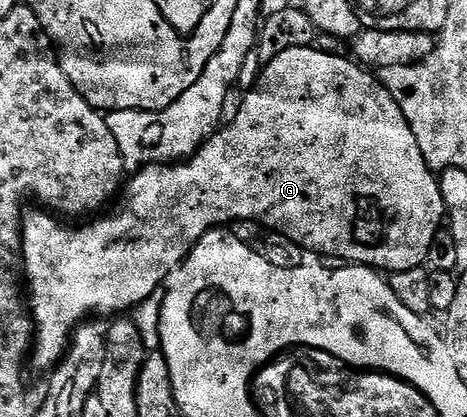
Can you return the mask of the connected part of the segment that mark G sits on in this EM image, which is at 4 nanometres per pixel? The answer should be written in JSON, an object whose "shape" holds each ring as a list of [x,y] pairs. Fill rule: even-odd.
{"shape":[[[315,46],[291,49],[273,58],[260,72],[258,83],[243,96],[245,97],[243,105],[240,106],[239,113],[232,118],[228,128],[220,127],[215,135],[211,136],[186,162],[150,164],[148,168],[138,169],[132,175],[135,177],[132,180],[130,177],[126,181],[125,191],[122,193],[123,205],[112,216],[107,216],[104,220],[89,224],[85,228],[75,229],[58,224],[63,222],[56,219],[50,211],[24,211],[23,271],[25,288],[29,293],[29,311],[33,317],[33,364],[39,368],[47,368],[46,370],[54,369],[62,361],[75,329],[88,319],[87,312],[92,312],[95,315],[92,317],[95,318],[107,318],[103,316],[115,318],[139,308],[168,283],[169,277],[186,260],[191,249],[198,244],[206,232],[222,229],[230,225],[227,224],[230,220],[252,220],[255,224],[264,224],[265,227],[272,228],[270,230],[272,233],[289,238],[308,252],[315,253],[316,257],[332,256],[335,259],[332,261],[374,268],[383,274],[404,272],[426,265],[429,246],[433,246],[433,238],[445,224],[439,176],[426,165],[421,149],[417,146],[417,139],[413,136],[413,130],[409,128],[405,115],[398,109],[389,91],[379,81],[378,75],[372,74],[354,59],[346,60],[343,56],[334,56],[331,52],[318,52],[317,49],[318,47]]]}

